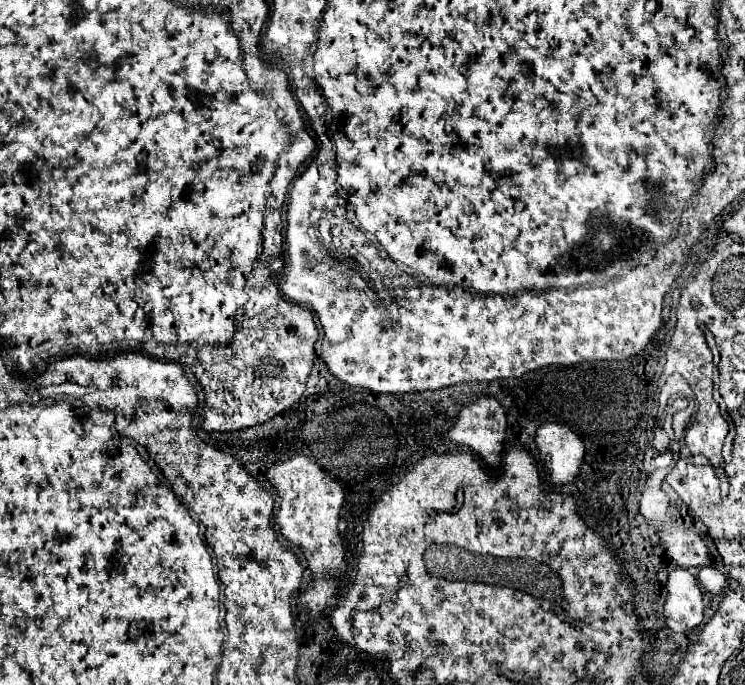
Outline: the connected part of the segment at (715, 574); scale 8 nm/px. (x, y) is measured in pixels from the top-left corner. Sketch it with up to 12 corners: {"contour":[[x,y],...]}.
{"contour":[[703,566],[697,580],[705,590],[719,594],[727,586],[717,568]]}

